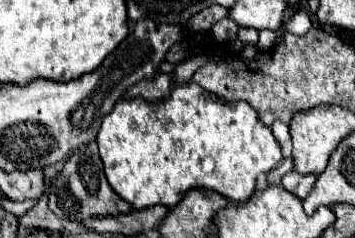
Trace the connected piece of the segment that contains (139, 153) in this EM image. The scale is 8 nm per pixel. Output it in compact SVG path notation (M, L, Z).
M190 82L186 86L176 86L170 98L160 102L158 108L146 104L148 102L142 102L142 98L118 100L114 110L102 120L102 128L96 138L100 158L104 162L104 174L112 190L134 210L156 204L172 208L186 196L188 190L194 188L208 188L224 194L228 200L246 202L254 192L258 174L268 174L282 162L280 144L272 136L272 130L258 122L258 116L248 102L228 102Z

